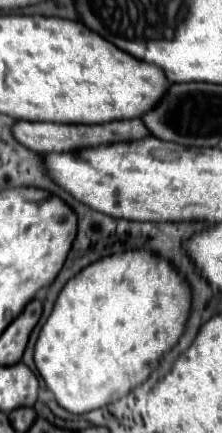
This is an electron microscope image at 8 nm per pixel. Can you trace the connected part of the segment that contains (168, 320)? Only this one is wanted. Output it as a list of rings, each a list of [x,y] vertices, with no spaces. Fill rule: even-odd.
[[[125,251],[103,257],[79,271],[59,293],[47,323],[41,327],[35,343],[35,367],[59,407],[69,413],[87,413],[105,407],[131,389],[141,385],[159,365],[159,359],[181,337],[191,307],[189,285],[161,257],[153,253]]]

